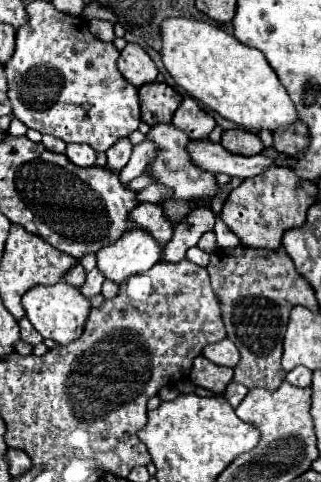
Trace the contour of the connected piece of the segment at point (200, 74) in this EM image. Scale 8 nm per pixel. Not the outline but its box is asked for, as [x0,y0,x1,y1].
[160,17,298,131]

